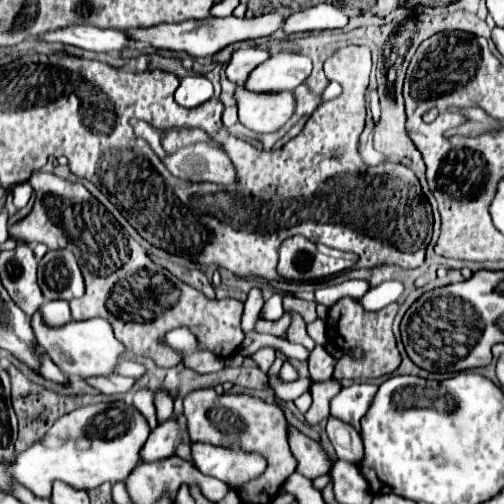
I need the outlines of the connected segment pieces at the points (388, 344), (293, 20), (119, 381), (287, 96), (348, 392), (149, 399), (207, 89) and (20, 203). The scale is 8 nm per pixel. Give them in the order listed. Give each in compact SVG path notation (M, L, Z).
M344 297L340 299L336 305L330 307L328 311L328 321L330 321L330 335L328 341L338 345L338 347L362 347L364 349L364 357L354 361L354 359L340 359L334 367L334 379L342 381L342 379L376 379L382 375L390 375L392 371L396 371L396 367L400 365L400 353L392 335L392 321L394 315L398 311L398 305L392 303L390 307L384 307L376 313L368 313L360 307L360 303L356 299Z
M322 3L322 5L290 15L284 21L282 31L288 35L294 35L294 33L306 33L306 31L338 29L338 27L344 27L346 23L348 23L348 17L338 7L330 3Z
M108 375L108 377L92 377L84 379L90 387L98 389L100 393L124 393L134 385L132 377L120 377L120 375Z
M238 87L234 97L238 101L240 121L246 121L246 127L256 133L272 133L280 129L294 113L294 97L290 91L258 95Z
M358 383L344 387L330 403L330 415L350 423L356 431L360 431L360 419L366 415L378 387L372 383Z
M138 389L134 393L134 407L146 417L146 421L150 423L152 429L158 425L156 407L154 407L154 393L150 389Z
M188 75L180 81L174 99L182 107L196 107L212 97L212 83L204 75Z
M20 183L12 189L12 195L14 195L14 205L16 209L22 209L26 207L26 203L30 201L30 195L32 195L32 187L30 183Z

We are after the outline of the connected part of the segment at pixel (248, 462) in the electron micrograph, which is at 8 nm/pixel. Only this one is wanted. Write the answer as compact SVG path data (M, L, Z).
M192 443L192 463L204 475L230 483L232 487L256 479L266 469L266 461L260 455L208 443Z

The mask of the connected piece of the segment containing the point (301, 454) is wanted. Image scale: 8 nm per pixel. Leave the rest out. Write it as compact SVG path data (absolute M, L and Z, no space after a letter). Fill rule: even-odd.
M290 427L290 449L298 459L298 473L304 473L308 479L316 479L320 475L326 475L332 469L332 459L320 445L320 441L314 441L302 433L298 433L294 427Z

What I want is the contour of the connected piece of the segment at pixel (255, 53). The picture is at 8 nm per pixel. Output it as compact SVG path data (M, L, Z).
M256 47L238 49L238 51L234 51L234 55L232 55L232 59L230 59L228 67L226 67L226 75L228 75L230 81L234 81L238 85L244 85L244 81L252 73L252 69L256 69L268 57L270 55L264 49L256 49Z

